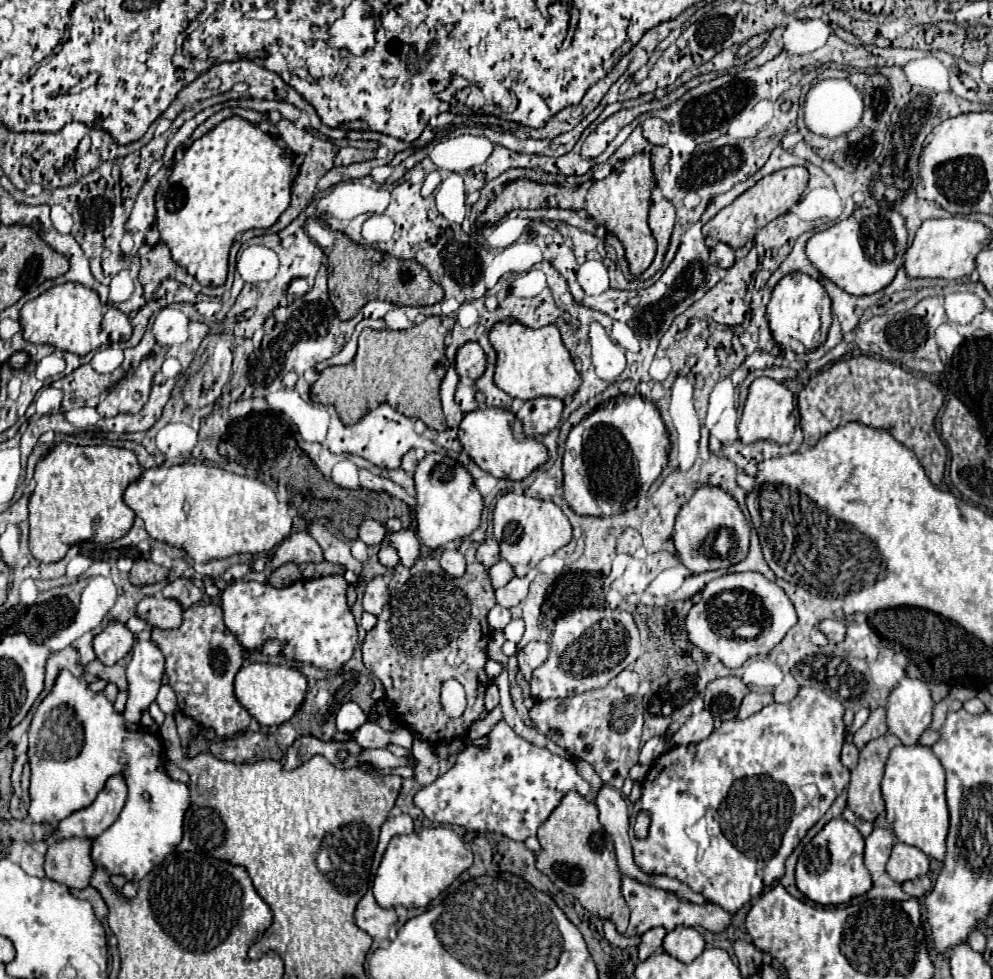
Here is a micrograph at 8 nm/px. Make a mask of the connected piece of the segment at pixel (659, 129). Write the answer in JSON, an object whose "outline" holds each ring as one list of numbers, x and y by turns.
{"outline":[[646,118,642,124,642,130,644,130,644,138,654,146,664,146,668,142,670,128,660,118]]}

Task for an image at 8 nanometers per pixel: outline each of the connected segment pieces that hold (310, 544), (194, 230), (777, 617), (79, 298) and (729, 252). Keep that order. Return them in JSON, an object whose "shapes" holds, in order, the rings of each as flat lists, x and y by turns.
{"shapes":[[[294,532,290,534,272,554,268,570,276,570,282,564,308,564,308,562,322,562,322,548,308,532]],[[238,116,220,122,214,130,198,138,186,150,182,162,172,168,168,190,162,190,156,198,156,228,160,232,160,240,170,248,172,260,202,286,222,286,228,272,228,252,236,234,250,228,266,230,274,226,280,214,290,206,290,166,292,162,284,156,284,150,270,134]],[[734,572,712,580,710,584,706,584,706,588,702,590,702,598,692,606,686,618,690,642,706,654,716,654,728,668,740,668,750,656,766,656,794,624,796,610,790,598,776,582,770,582,760,572]],[[60,284,38,298,26,302,20,310,20,326,26,342,32,344,50,344,62,352,72,352,76,356,86,356,92,350,108,344,108,336,100,330,102,304,94,290,84,288,82,284]],[[722,242,716,244,716,248,714,248,714,260,724,270,732,268,734,266,734,248,730,248,728,244,722,244]]]}

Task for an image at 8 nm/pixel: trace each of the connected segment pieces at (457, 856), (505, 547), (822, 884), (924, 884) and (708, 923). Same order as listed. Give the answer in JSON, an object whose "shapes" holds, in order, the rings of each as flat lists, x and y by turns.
{"shapes":[[[424,828,418,834,394,836,374,878,374,898,382,908,424,908,472,866,472,852,450,828]],[[506,492,494,506,494,538,500,544,500,556,514,568,516,576,526,576,544,556,554,554,572,538,572,526,564,512,554,504,524,494]],[[834,818,804,846,796,864,796,886,812,902,822,906,846,904,872,888,872,878,864,866,864,838,854,824]],[[922,876,922,878,916,878,916,880,910,880,910,882,904,882,902,884,902,890,908,896,914,896,914,898,924,896,930,888,932,888,932,884,930,884,930,878,928,876]],[[628,876,622,878,622,894,624,894,628,908,630,908,630,924,624,932,626,936,642,936,646,930,656,928,656,926,664,926,670,932,676,926,696,926,696,924,704,926,710,932,722,932,732,920,732,916,728,912,724,912,714,902,708,902,704,906,688,904,688,902,680,900,678,896,672,896,670,892,664,892,658,888,648,888,646,884,640,884,636,880,628,880]]]}

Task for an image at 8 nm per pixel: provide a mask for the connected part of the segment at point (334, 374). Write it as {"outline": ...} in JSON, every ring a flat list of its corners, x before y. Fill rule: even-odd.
{"outline":[[428,316,422,324,400,332,364,328,360,332,360,346,354,362,326,368,312,386,312,400,334,406,346,426,356,424,386,402,404,416,422,420,432,430,446,430,440,406,440,382,448,368,444,338,452,326,452,322,446,322,448,320,442,320,440,316]]}

